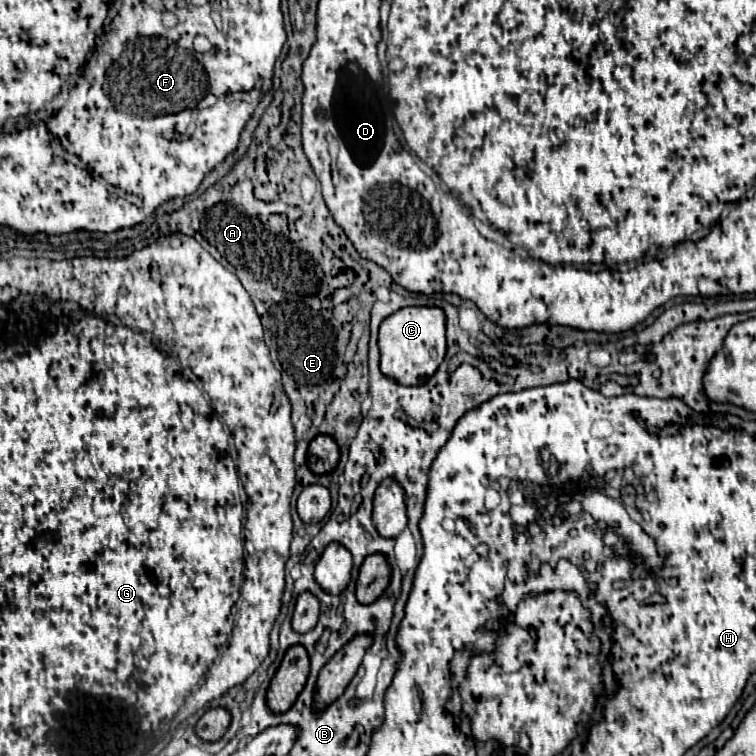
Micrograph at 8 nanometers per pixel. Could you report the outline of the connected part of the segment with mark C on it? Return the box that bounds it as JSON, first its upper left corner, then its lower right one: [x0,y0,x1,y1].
[380,306,446,386]

